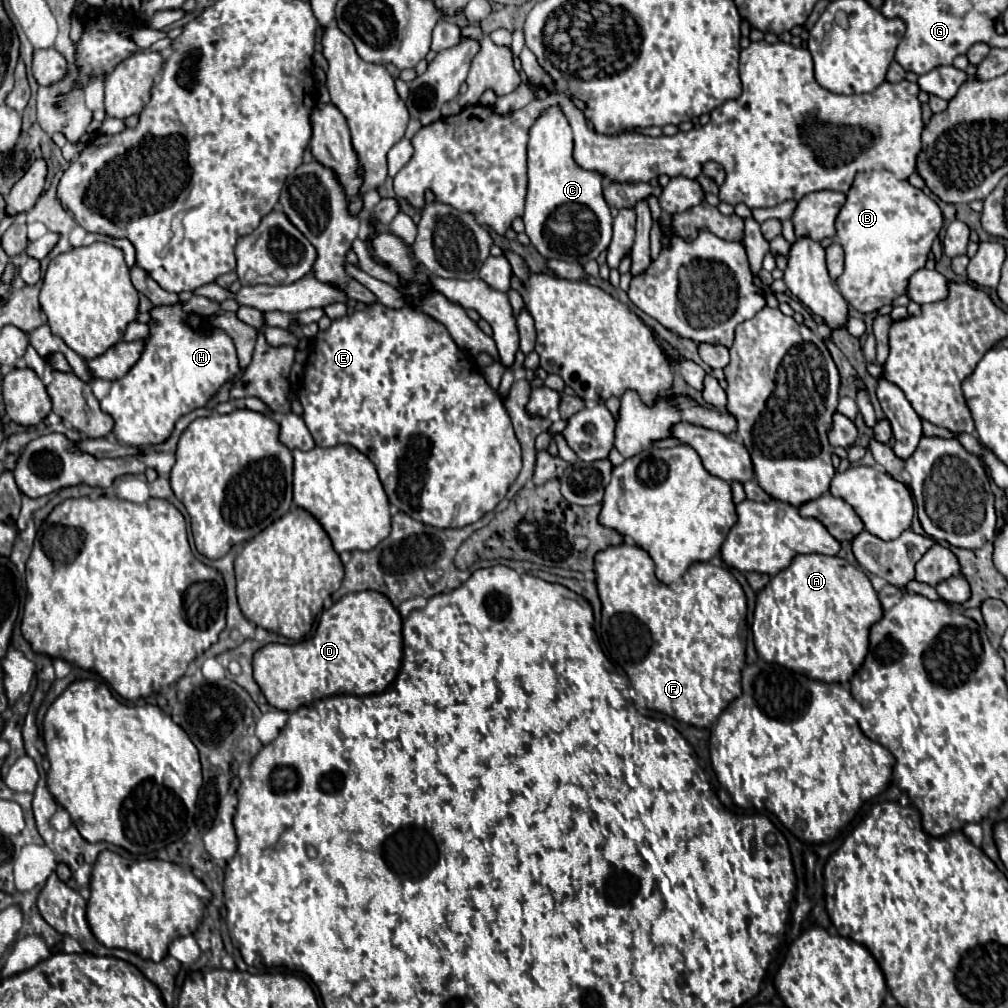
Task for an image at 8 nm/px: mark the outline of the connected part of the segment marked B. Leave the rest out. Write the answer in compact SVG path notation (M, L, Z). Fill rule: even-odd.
M885 169L857 173L847 193L847 201L837 215L835 221L837 233L833 237L833 241L837 241L845 249L845 269L835 279L843 299L849 305L853 305L859 313L875 313L883 305L891 305L893 299L897 299L899 295L905 295L909 277L917 269L925 267L927 255L931 251L931 243L939 235L941 225L943 225L943 215L937 203L931 197L927 197L921 189L915 189L909 181L901 181Z

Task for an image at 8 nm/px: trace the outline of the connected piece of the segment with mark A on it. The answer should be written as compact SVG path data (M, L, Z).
M797 555L791 565L779 571L763 591L757 595L753 641L761 659L767 663L779 663L795 673L801 673L815 681L847 683L853 673L863 665L869 653L869 627L883 617L883 607L877 593L865 575L865 571L847 563L841 557L829 555Z

